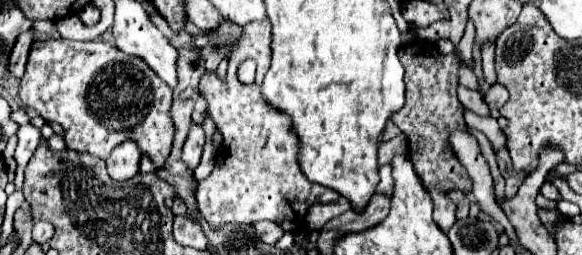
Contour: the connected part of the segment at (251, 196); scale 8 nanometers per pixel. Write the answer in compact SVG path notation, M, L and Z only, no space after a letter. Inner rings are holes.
M252 21L250 25L246 25L242 29L242 37L238 39L238 45L230 51L228 59L230 59L230 65L228 65L224 79L220 79L214 71L206 71L200 79L200 97L206 101L206 107L208 107L206 113L214 119L224 141L216 153L216 165L218 167L212 169L208 179L198 183L198 189L196 189L198 209L214 231L222 229L226 223L248 223L250 225L250 223L256 223L262 219L278 223L284 231L292 231L292 233L300 231L300 227L304 225L304 217L312 205L338 201L340 195L332 189L326 189L322 185L306 181L306 177L302 175L298 161L296 161L298 139L290 131L290 117L286 117L284 113L270 111L266 107L266 103L262 101L262 93L260 93L262 79L270 67L270 21ZM246 57L252 57L258 63L256 81L252 85L244 85L236 77L238 65Z

